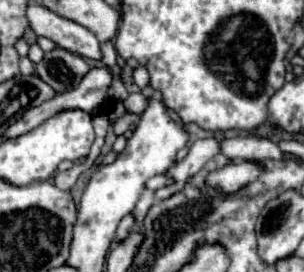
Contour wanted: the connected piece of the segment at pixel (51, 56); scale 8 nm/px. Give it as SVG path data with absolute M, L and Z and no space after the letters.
M60 47L46 51L42 61L36 63L36 75L56 93L66 93L74 89L88 73L88 69L90 65L84 57Z

